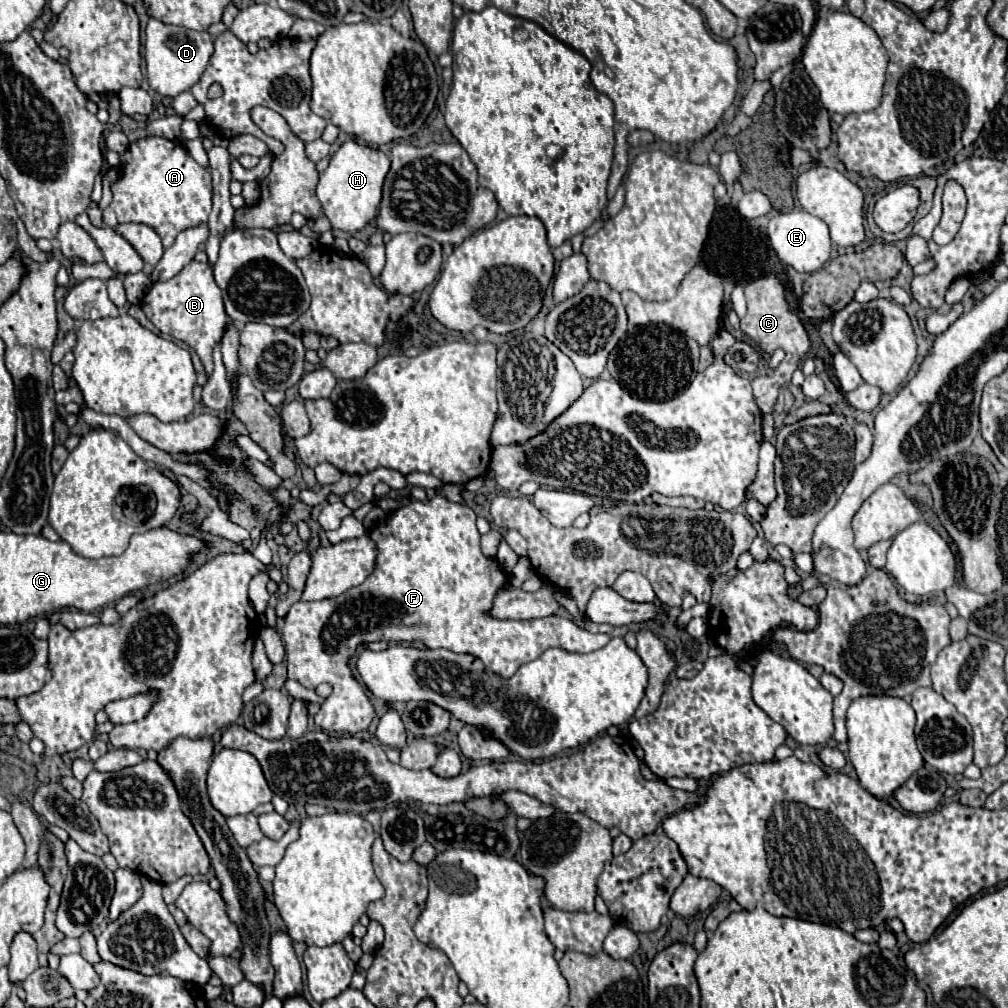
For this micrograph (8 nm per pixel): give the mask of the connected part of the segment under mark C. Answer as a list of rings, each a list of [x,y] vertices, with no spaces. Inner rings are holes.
[[[770,273],[767,276],[758,278],[755,282],[751,282],[751,284],[746,284],[744,292],[747,301],[747,315],[740,321],[740,329],[751,340],[755,340],[757,346],[763,352],[773,354],[777,348],[781,348],[785,352],[783,362],[773,372],[773,378],[777,380],[777,384],[785,386],[785,384],[791,382],[793,372],[799,368],[799,361],[805,357],[805,354],[811,348],[807,332],[805,332],[805,328],[798,316],[789,310],[789,304],[785,298],[785,289],[775,274]]]

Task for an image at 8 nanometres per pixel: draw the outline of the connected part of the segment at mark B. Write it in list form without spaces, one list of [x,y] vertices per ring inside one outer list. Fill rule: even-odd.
[[[191,260],[173,280],[153,284],[151,290],[147,292],[147,296],[143,298],[141,308],[143,308],[145,316],[163,334],[169,334],[169,336],[185,342],[187,346],[191,346],[199,354],[207,374],[213,372],[211,350],[215,344],[221,342],[225,324],[229,322],[229,316],[225,316],[221,290],[217,288],[217,284],[213,280],[213,272],[211,272],[209,264]]]

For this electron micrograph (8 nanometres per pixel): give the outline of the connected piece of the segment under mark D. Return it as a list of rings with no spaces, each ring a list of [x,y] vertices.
[[[155,18],[147,24],[145,36],[145,62],[147,62],[147,78],[149,86],[161,96],[177,96],[189,90],[201,78],[211,54],[213,54],[213,38],[209,32],[197,32],[183,26],[163,24]]]

